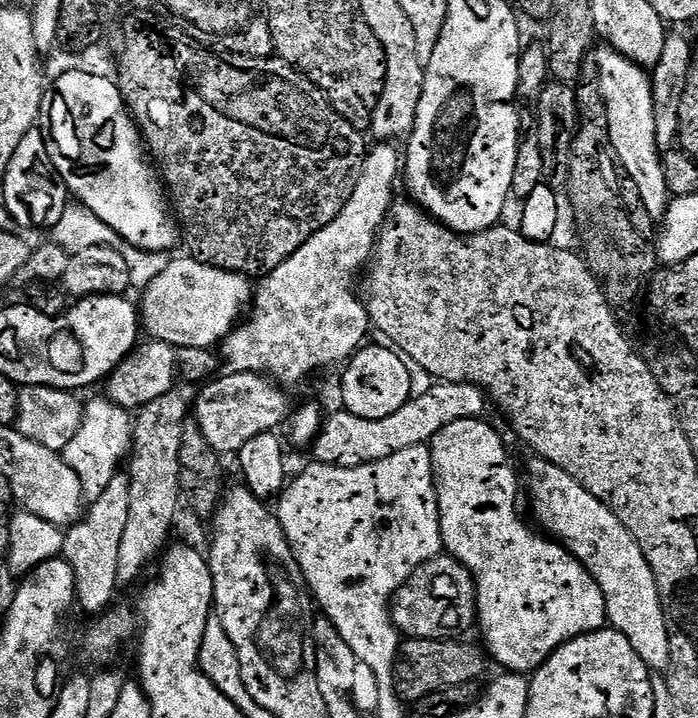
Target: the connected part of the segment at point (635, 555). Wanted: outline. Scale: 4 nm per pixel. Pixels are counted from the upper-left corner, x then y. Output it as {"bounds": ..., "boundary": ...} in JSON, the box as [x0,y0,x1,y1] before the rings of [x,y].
{"bounds":[540,462,670,653],"boundary":[[[547,462],[541,465],[540,488],[548,495],[548,520],[556,524],[557,530],[565,536],[563,539],[571,545],[575,555],[586,562],[592,575],[596,577],[608,600],[611,627],[617,632],[625,632],[633,644],[645,653],[664,652],[667,648],[669,651],[670,616],[666,611],[666,600],[640,541],[605,501],[587,492],[563,468]]]}

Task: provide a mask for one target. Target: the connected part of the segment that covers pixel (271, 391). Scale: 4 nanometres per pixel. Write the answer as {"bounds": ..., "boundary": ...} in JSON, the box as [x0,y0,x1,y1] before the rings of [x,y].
{"bounds":[196,373,289,455],"boundary":[[[256,373],[226,374],[222,378],[218,398],[199,403],[201,417],[196,425],[208,447],[217,455],[238,454],[247,442],[263,433],[277,431],[278,426],[289,419],[289,395],[277,383]]]}

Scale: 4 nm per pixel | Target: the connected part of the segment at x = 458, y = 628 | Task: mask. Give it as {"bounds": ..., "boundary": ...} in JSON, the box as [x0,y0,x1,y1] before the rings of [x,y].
{"bounds":[392,554,478,640],"boundary":[[[441,554],[423,564],[396,593],[392,619],[401,633],[418,640],[464,638],[478,624],[478,580],[471,568],[451,554]]]}

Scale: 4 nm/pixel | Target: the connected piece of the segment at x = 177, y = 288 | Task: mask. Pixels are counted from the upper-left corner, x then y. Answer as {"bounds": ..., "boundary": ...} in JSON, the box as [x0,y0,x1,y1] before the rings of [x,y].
{"bounds":[142,258,253,349],"boundary":[[[195,258],[176,260],[168,264],[148,284],[144,292],[144,308],[142,304],[142,328],[148,332],[153,341],[163,342],[177,348],[198,347],[215,349],[231,334],[232,329],[241,319],[240,311],[245,311],[250,297],[253,295],[253,285],[248,285],[249,277],[239,272],[227,272],[224,268],[215,268],[212,264],[204,264]]]}

